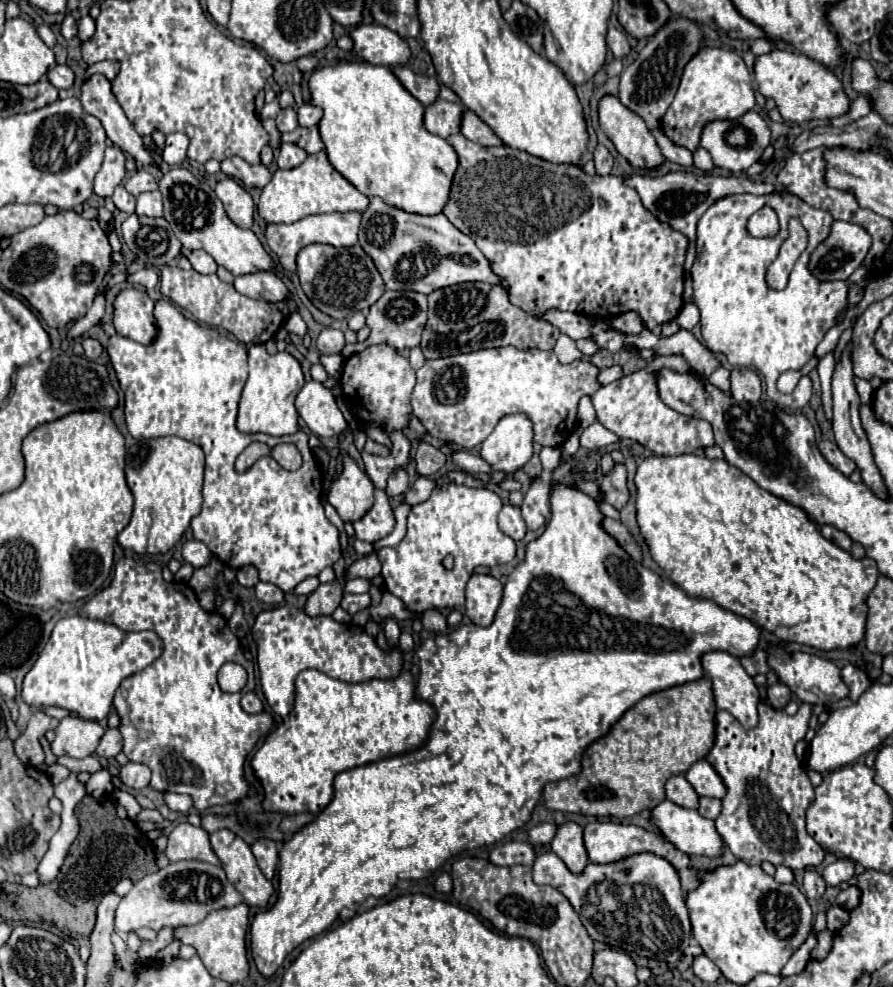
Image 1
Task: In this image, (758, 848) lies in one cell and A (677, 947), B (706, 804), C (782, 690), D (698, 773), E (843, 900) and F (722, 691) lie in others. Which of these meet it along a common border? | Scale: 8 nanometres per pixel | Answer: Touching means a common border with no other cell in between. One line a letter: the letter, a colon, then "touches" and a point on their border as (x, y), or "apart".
A: apart
B: touches (722, 809)
C: touches (776, 707)
D: touches (719, 775)
E: apart
F: touches (739, 720)

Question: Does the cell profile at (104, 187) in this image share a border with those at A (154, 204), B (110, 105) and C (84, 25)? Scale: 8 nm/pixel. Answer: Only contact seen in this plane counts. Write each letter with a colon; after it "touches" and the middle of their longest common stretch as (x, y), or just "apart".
A: apart
B: touches (119, 147)
C: apart

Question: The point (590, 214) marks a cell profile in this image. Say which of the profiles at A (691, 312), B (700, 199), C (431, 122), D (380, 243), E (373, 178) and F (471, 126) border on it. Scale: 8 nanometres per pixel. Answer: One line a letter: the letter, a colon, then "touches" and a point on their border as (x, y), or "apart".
A: touches (679, 312)
B: touches (651, 211)
C: touches (453, 134)
D: touches (475, 245)
E: touches (453, 174)
F: touches (479, 143)

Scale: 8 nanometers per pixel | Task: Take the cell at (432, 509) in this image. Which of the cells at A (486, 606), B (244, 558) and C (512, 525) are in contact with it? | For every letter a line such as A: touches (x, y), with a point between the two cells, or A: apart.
A: touches (465, 588)
B: apart
C: touches (501, 529)

